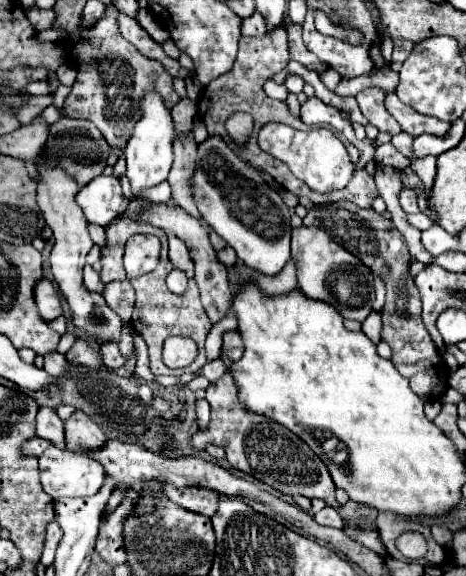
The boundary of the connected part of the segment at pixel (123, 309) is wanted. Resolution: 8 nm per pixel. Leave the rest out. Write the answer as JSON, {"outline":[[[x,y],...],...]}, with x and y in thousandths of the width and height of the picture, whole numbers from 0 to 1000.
{"outline":[[[242,488],[230,491],[221,502],[221,516],[234,526],[234,533],[273,561],[281,557],[285,543],[285,526],[290,526],[290,509],[277,495],[277,488]]]}

